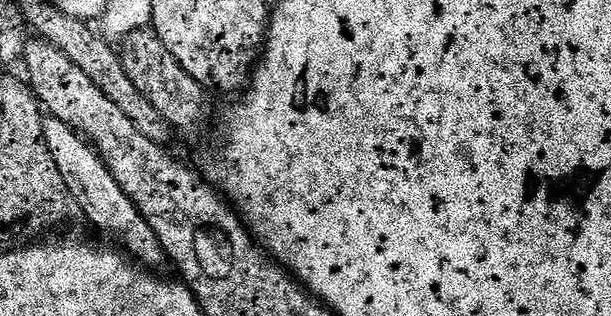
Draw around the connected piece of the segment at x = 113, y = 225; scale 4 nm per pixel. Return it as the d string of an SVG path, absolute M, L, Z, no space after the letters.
M54 117L43 120L45 141L49 145L49 153L53 153L53 161L61 169L61 175L69 185L69 189L81 200L81 205L87 209L87 215L99 227L119 235L126 250L142 264L155 263L164 258L163 247L159 244L157 233L146 223L146 218L139 212L139 207L123 192L121 185L113 177L110 167L103 162L102 155L84 136L80 135L65 121Z

